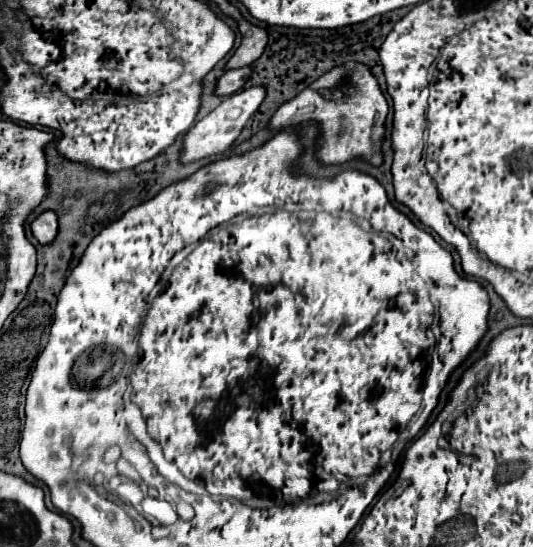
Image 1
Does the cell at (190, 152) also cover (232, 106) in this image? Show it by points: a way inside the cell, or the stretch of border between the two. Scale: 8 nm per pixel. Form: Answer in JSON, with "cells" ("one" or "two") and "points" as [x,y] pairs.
{"cells":"one","points":[[194,142]]}

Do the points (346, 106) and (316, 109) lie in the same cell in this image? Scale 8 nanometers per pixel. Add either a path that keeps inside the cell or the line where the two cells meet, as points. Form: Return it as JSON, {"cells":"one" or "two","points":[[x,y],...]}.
{"cells":"one","points":[[330,113]]}

